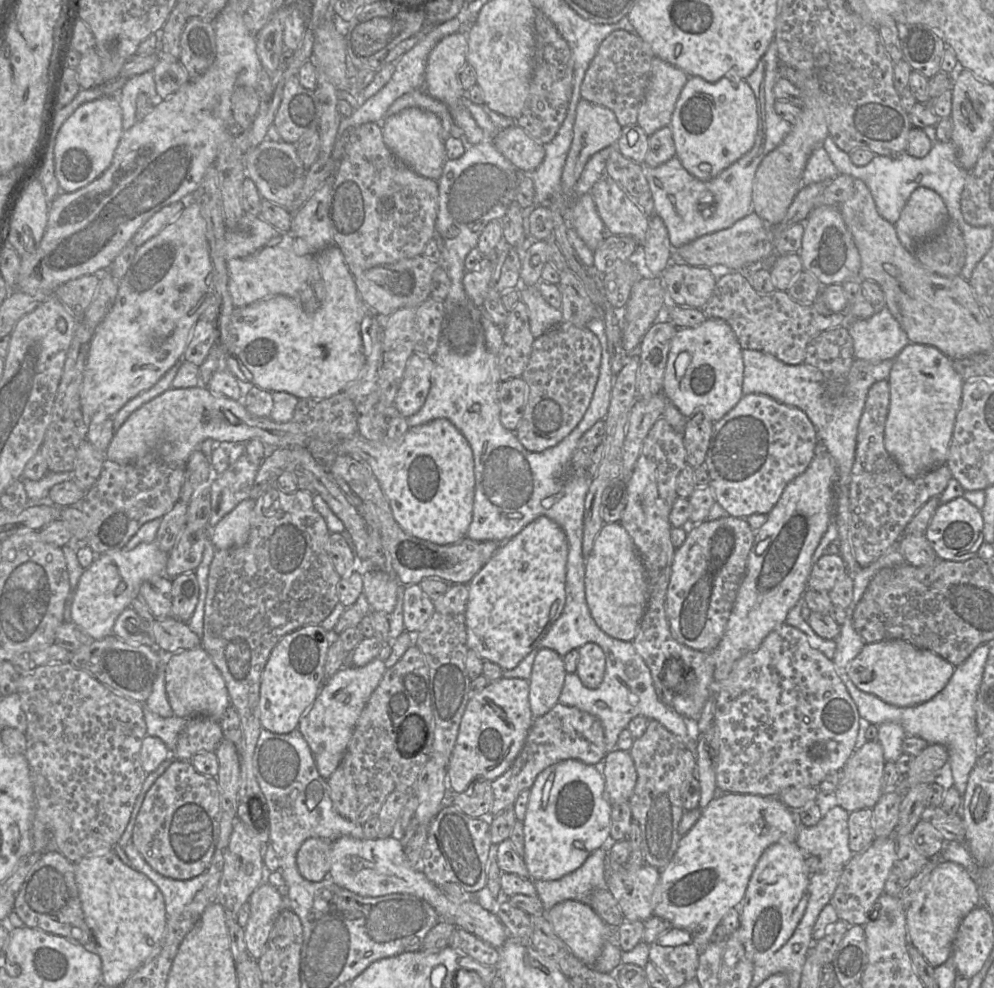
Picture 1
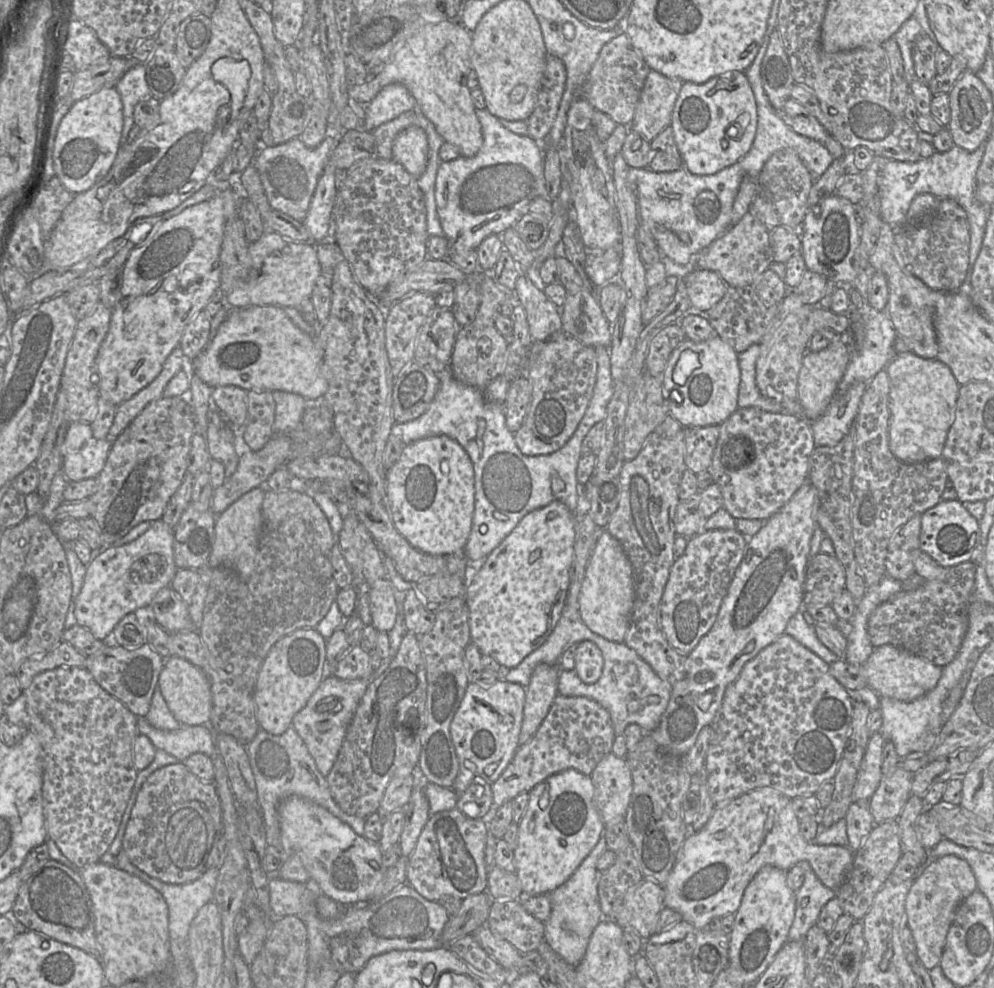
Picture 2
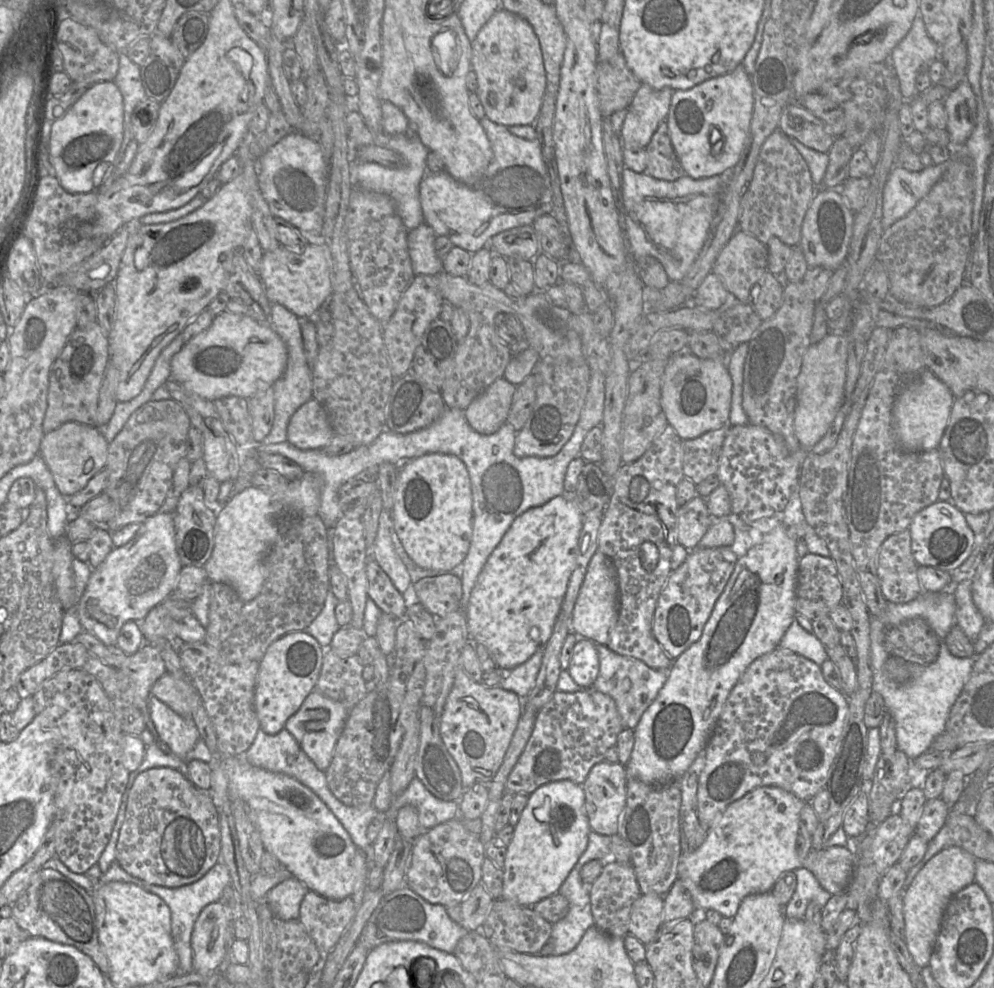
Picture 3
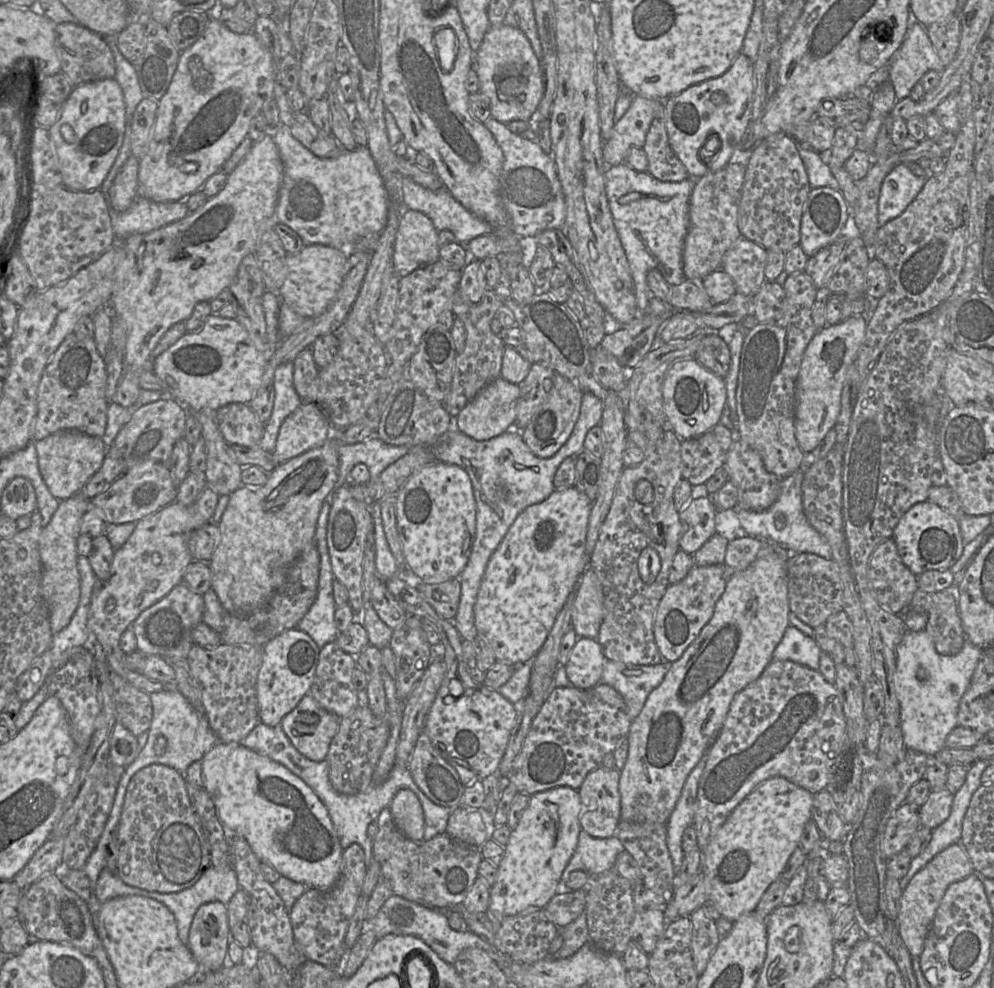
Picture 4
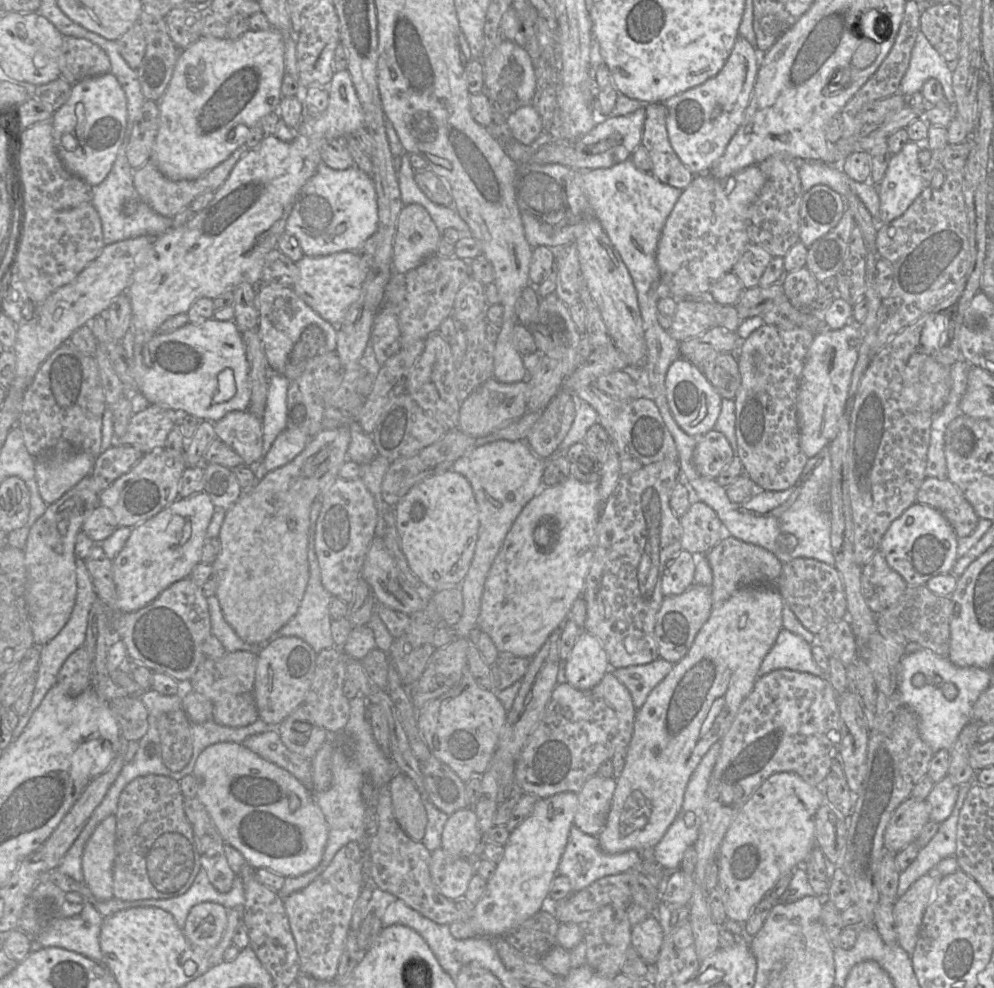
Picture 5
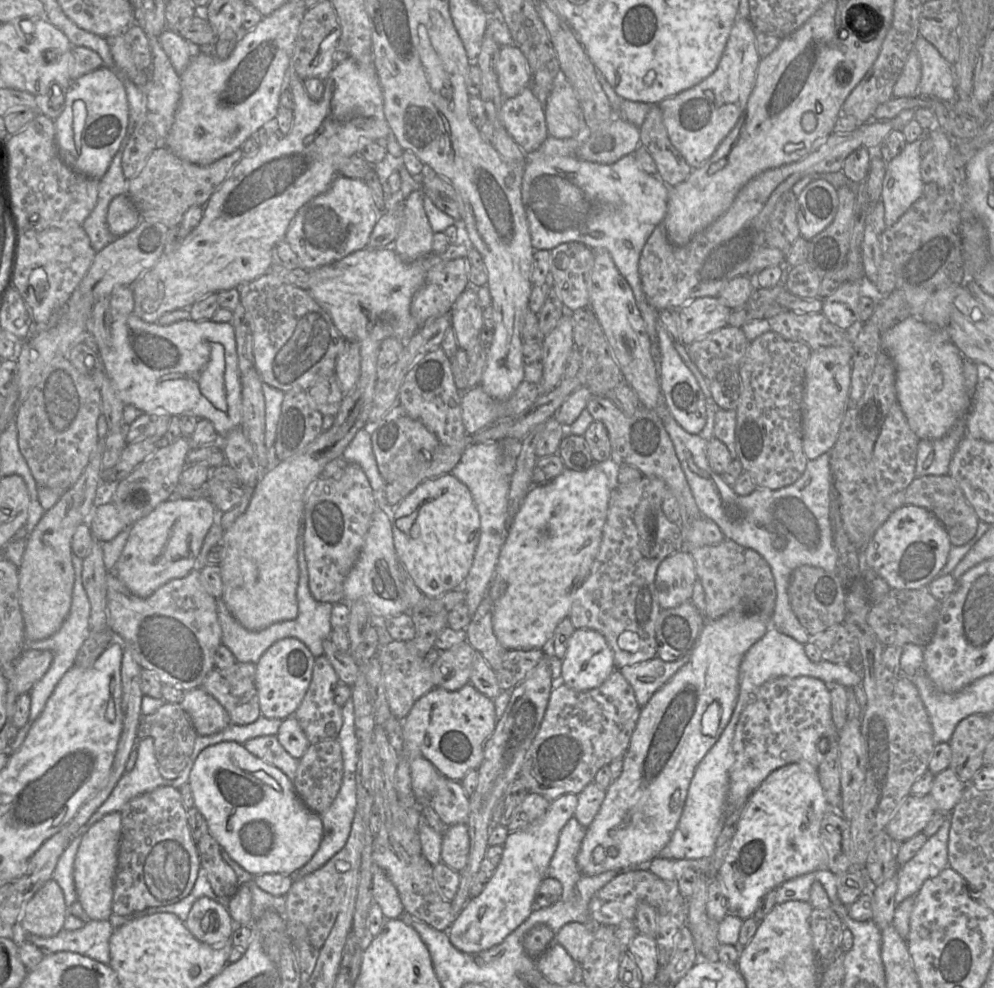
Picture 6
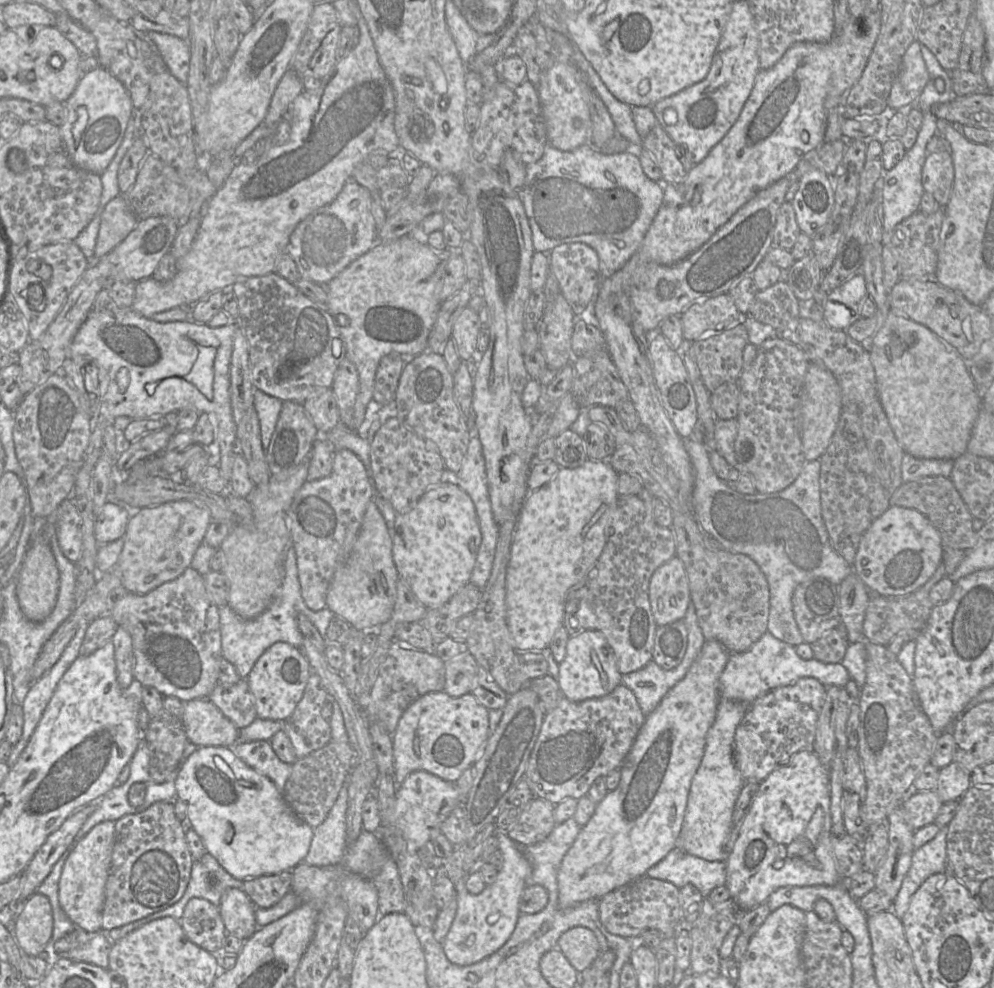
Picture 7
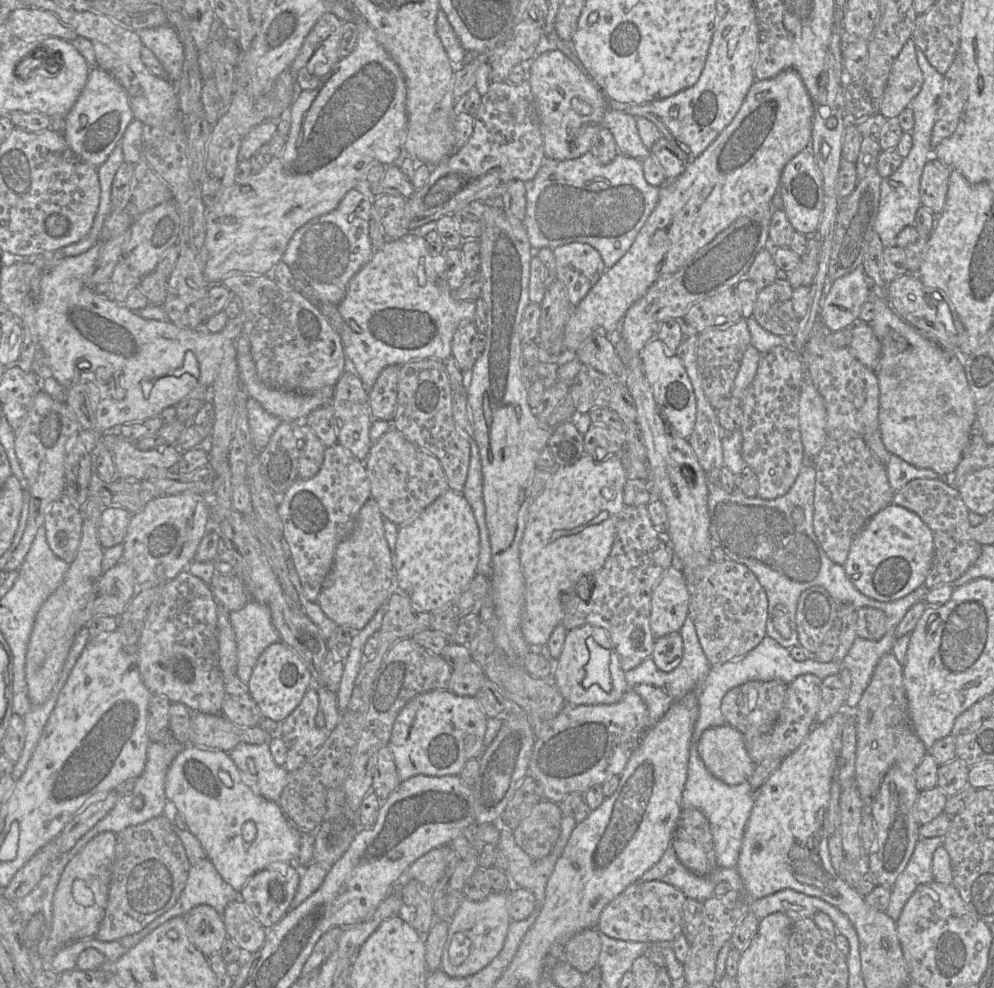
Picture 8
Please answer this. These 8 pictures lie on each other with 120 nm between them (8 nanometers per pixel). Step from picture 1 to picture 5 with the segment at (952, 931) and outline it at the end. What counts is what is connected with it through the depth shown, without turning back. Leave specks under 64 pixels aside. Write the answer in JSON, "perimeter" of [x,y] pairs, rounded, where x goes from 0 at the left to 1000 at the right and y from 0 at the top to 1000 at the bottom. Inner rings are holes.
{"perimeter":[[[953,867],[935,884],[924,889],[908,907],[901,910],[898,926],[902,953],[914,967],[921,962],[930,923],[939,910],[944,893],[964,880],[962,867]]]}

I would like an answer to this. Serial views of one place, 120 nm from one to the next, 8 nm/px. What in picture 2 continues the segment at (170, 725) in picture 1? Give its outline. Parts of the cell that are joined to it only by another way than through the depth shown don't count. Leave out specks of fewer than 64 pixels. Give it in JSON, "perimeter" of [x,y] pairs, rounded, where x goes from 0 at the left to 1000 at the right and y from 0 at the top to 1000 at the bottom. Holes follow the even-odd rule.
{"perimeter":[[[146,726],[139,727],[139,740],[147,744],[157,758],[164,759],[185,771],[195,762],[210,766],[218,761],[216,742],[210,734],[183,734],[175,740],[165,740],[152,735]]]}

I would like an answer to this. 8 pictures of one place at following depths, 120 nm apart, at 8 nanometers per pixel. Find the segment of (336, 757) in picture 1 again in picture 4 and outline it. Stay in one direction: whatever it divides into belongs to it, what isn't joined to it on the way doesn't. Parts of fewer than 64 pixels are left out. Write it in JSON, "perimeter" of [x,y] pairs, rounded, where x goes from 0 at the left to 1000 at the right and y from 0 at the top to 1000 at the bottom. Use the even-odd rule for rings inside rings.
{"perimeter":[[[310,702],[284,727],[282,735],[305,765],[321,771],[328,768],[332,752],[340,741],[342,727],[321,715]]]}

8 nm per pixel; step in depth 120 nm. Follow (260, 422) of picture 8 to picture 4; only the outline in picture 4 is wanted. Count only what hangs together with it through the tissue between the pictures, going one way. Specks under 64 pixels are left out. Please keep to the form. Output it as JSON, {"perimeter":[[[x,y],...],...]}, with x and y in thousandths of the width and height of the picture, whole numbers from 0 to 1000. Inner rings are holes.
{"perimeter":[[[296,367],[282,369],[276,379],[276,410],[273,421],[266,431],[266,439],[262,452],[275,457],[284,428],[294,419],[304,406],[296,392]]]}

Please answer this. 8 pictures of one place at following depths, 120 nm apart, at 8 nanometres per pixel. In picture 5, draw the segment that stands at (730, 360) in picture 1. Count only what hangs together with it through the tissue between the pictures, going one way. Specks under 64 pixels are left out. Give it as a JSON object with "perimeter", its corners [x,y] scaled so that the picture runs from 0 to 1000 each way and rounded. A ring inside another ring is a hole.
{"perimeter":[[[687,361],[681,362],[671,376],[669,392],[675,418],[689,438],[697,442],[705,442],[718,434],[725,416],[726,402],[704,372]]]}

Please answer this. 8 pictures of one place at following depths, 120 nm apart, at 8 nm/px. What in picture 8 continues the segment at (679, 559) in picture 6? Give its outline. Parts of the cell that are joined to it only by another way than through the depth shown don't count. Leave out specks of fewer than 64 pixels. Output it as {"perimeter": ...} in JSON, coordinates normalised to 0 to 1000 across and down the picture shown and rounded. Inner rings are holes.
{"perimeter":[[[674,573],[656,598],[654,635],[659,647],[684,639],[692,623],[693,607],[687,579]]]}

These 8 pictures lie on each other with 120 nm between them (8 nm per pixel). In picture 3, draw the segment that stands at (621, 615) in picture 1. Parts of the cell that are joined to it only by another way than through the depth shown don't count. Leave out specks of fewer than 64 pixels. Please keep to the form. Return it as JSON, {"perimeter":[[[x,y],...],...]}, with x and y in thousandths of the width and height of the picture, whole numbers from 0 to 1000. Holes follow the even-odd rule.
{"perimeter":[[[603,557],[596,564],[575,620],[575,639],[582,646],[611,653],[614,638],[623,621],[623,595],[620,577],[615,568]]]}

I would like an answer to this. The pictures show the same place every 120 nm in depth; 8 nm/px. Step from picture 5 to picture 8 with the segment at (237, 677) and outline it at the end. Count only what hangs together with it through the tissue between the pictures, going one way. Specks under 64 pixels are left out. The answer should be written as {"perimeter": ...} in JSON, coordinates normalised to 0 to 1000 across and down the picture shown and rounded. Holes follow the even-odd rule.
{"perimeter":[[[251,701],[244,704],[228,703],[223,712],[222,723],[240,736],[260,735],[265,728]]]}

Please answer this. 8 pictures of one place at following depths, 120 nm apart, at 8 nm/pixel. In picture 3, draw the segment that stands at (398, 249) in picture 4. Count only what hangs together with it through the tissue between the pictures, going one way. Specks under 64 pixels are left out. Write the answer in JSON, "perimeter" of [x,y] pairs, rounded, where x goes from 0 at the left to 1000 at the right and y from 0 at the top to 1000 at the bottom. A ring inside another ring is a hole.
{"perimeter":[[[429,225],[410,235],[410,254],[418,279],[439,278],[446,274],[445,263],[437,250],[438,241],[438,235]]]}

